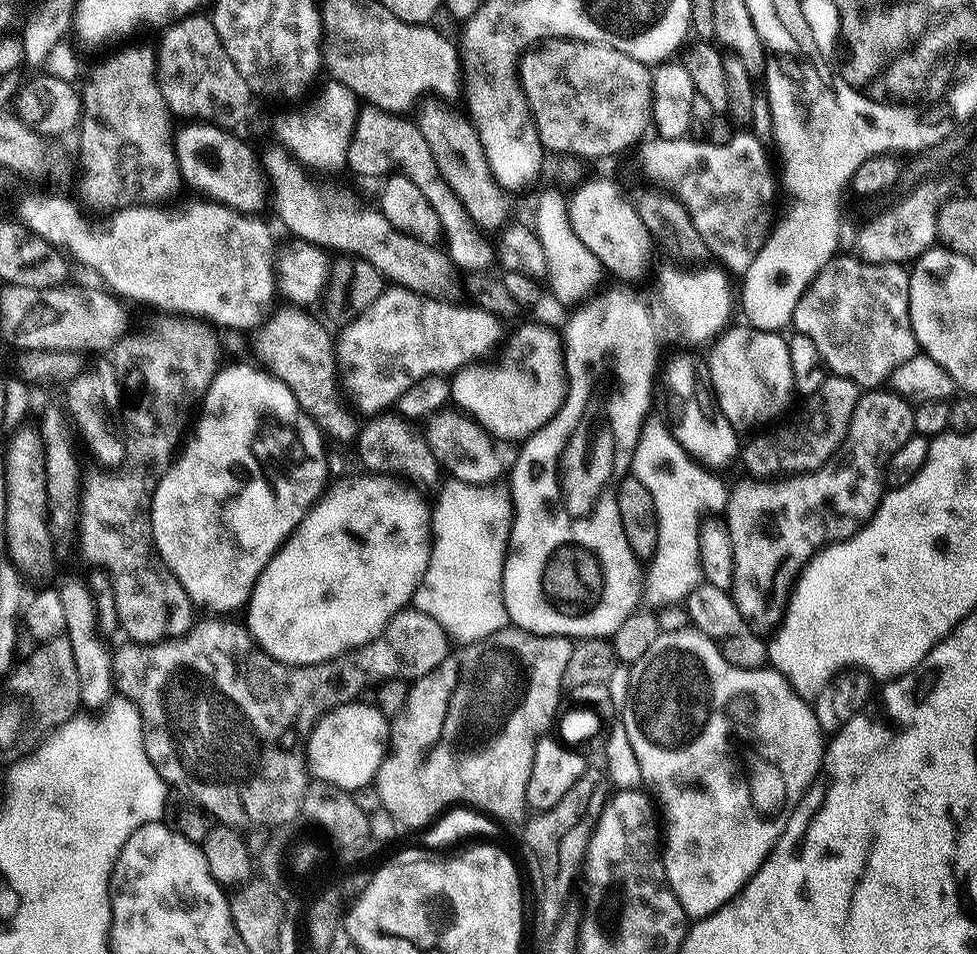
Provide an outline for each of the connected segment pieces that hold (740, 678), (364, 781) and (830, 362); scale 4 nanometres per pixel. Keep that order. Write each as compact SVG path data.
M693 626L660 632L654 638L654 642L650 643L649 649L632 662L627 670L629 670L628 693L624 696L624 706L622 702L622 712L624 708L622 721L633 747L634 758L638 760L638 766L641 767L641 781L652 787L651 795L662 813L664 873L668 885L672 887L672 892L689 918L709 916L717 912L728 900L733 900L743 890L747 880L759 870L762 862L771 854L772 847L786 830L792 811L796 809L804 793L823 769L826 736L820 730L815 707L789 686L788 679L781 672L768 666L754 670L738 670L738 666L730 666L730 662L722 658L719 643Z
M364 702L340 704L336 708L331 708L313 724L311 732L306 737L306 768L321 784L333 784L345 790L357 790L356 788L364 788L367 784L369 787L376 779L376 772L380 769L380 763L384 761L388 750L390 720L378 711L375 703L360 703Z
M852 254L837 255L813 278L798 306L794 306L791 327L818 346L818 354L822 354L824 367L831 375L850 378L861 390L879 389L883 385L880 383L885 383L902 362L910 362L918 355L910 322L908 273L909 269L899 264L868 264Z

